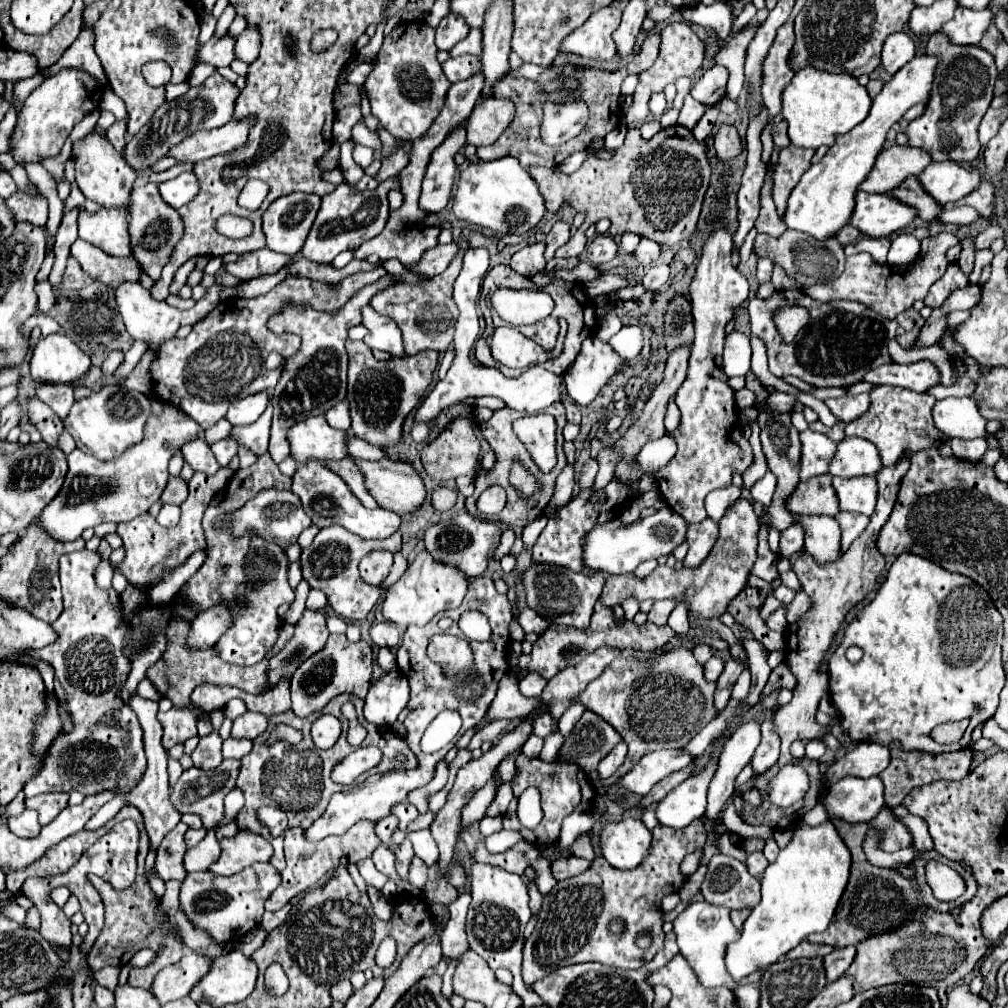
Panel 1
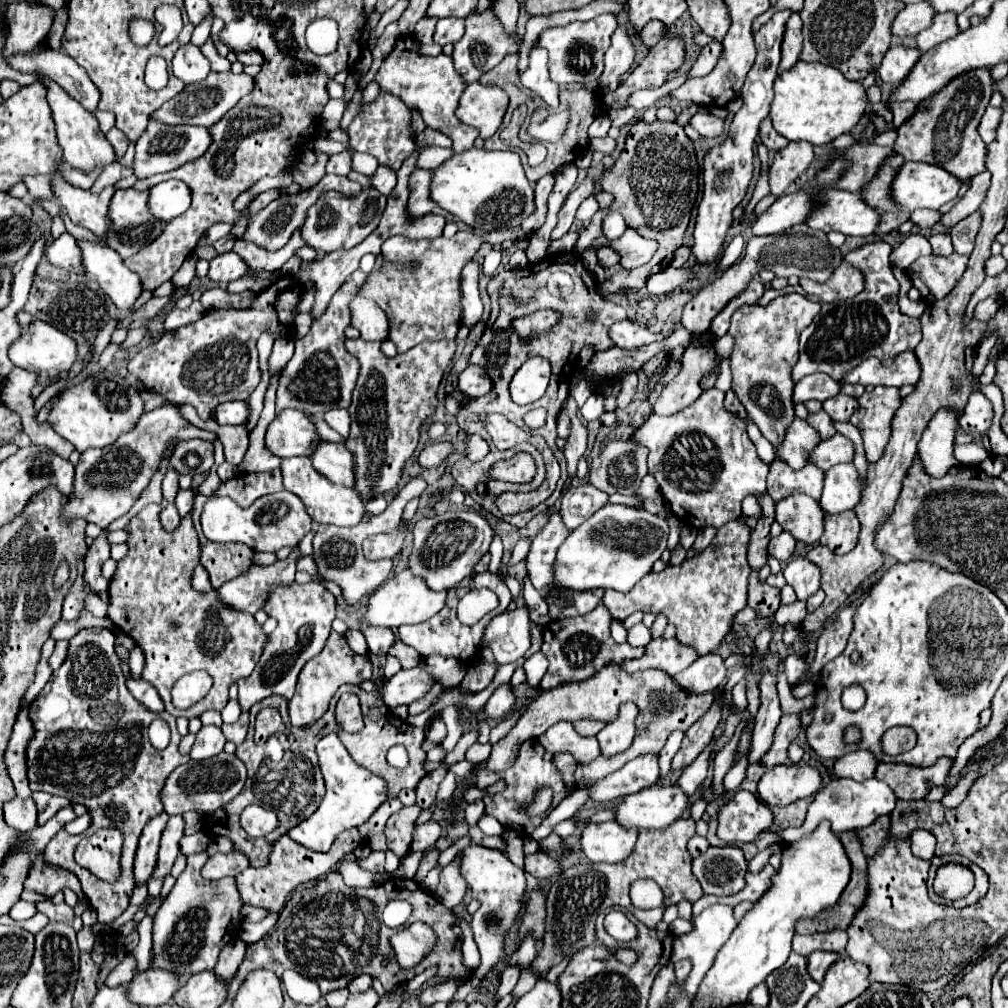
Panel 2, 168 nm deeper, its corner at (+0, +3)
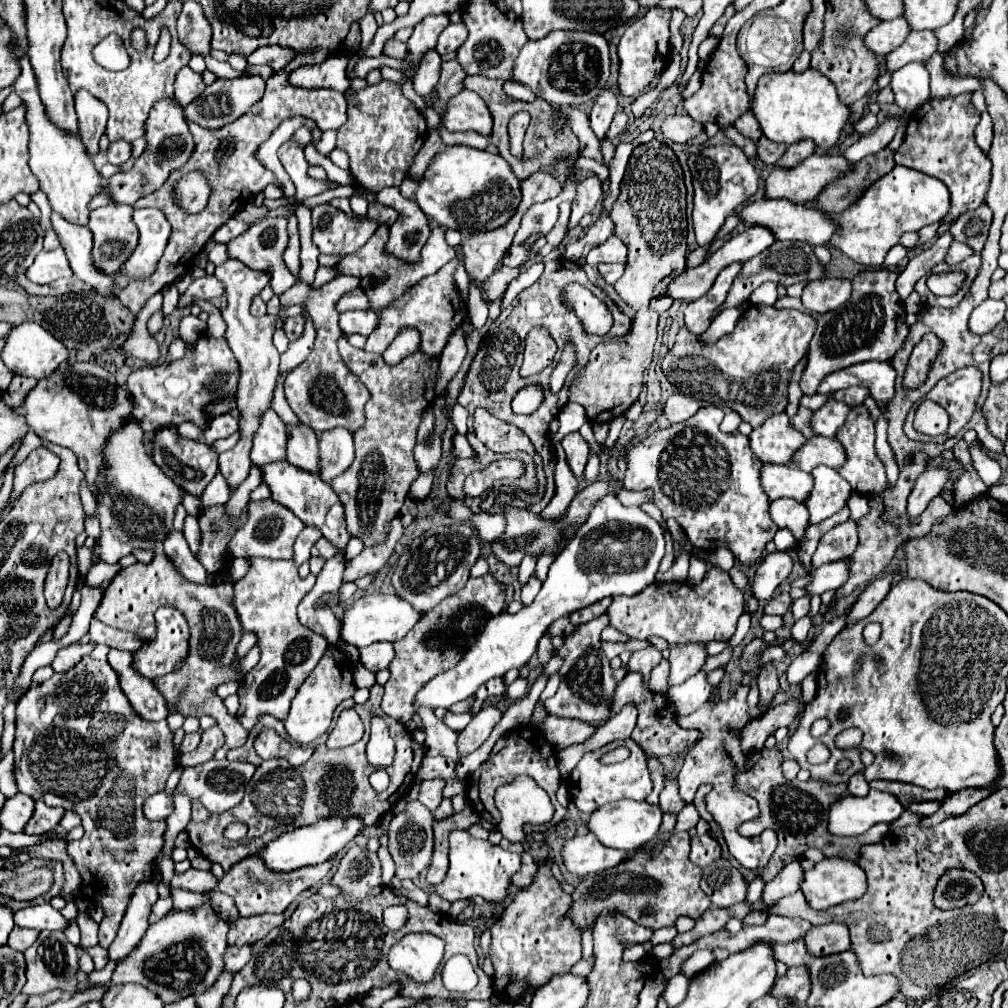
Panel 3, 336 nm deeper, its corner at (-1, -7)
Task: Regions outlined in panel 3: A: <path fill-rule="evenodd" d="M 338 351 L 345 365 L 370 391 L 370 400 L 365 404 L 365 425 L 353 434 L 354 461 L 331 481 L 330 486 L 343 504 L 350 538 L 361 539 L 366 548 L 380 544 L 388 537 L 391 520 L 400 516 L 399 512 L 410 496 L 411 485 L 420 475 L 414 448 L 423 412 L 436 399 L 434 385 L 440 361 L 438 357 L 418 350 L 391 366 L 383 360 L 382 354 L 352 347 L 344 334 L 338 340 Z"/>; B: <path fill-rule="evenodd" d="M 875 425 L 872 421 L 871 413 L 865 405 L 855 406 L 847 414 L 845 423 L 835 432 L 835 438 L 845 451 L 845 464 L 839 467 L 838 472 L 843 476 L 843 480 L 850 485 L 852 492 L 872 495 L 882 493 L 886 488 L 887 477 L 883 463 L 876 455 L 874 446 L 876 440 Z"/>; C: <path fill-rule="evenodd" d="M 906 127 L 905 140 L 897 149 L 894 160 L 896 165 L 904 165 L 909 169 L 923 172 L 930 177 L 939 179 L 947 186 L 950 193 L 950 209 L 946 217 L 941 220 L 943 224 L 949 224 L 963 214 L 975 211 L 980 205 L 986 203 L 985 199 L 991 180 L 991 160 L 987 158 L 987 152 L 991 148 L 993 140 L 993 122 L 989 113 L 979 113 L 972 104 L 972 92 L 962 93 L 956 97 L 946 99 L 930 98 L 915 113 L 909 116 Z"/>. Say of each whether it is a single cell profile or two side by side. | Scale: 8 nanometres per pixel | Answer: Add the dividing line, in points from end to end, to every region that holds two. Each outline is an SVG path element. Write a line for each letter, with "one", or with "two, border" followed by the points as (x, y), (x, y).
A: one
B: one
C: two, border (980, 113), (979, 120), (973, 129), (973, 138), (974, 142), (985, 153)

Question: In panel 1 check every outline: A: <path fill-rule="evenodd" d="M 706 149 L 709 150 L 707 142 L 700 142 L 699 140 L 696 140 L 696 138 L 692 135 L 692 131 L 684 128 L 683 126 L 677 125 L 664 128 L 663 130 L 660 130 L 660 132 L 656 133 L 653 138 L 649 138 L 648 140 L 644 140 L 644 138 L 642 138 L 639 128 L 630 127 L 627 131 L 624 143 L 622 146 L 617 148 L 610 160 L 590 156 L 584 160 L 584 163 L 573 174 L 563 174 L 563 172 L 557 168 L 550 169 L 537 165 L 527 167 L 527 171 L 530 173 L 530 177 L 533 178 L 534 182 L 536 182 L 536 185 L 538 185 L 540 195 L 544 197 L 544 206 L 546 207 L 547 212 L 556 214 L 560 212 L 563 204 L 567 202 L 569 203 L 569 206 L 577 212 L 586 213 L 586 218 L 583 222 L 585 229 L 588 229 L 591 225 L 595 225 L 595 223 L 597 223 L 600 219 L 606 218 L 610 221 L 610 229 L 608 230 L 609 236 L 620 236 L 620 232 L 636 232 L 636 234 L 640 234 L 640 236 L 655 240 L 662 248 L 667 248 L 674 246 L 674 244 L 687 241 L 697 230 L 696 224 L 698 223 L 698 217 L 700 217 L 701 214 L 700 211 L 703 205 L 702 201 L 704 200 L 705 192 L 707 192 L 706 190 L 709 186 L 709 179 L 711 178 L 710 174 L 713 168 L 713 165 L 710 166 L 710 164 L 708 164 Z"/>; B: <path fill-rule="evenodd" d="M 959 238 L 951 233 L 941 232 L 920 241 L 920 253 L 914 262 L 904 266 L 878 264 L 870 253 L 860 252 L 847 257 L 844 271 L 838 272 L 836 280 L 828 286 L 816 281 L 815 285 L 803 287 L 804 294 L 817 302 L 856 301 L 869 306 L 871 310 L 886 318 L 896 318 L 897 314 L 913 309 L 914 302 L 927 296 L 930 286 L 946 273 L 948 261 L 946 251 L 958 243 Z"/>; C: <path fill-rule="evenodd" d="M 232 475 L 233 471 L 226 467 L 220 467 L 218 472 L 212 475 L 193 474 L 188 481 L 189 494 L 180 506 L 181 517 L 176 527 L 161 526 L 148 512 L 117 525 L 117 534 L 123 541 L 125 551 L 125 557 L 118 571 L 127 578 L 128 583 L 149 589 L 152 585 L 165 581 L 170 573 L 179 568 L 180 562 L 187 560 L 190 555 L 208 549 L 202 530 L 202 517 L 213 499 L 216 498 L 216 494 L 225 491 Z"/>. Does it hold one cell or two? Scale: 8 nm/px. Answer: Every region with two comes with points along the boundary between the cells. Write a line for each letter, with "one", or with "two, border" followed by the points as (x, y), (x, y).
A: one
B: one
C: one

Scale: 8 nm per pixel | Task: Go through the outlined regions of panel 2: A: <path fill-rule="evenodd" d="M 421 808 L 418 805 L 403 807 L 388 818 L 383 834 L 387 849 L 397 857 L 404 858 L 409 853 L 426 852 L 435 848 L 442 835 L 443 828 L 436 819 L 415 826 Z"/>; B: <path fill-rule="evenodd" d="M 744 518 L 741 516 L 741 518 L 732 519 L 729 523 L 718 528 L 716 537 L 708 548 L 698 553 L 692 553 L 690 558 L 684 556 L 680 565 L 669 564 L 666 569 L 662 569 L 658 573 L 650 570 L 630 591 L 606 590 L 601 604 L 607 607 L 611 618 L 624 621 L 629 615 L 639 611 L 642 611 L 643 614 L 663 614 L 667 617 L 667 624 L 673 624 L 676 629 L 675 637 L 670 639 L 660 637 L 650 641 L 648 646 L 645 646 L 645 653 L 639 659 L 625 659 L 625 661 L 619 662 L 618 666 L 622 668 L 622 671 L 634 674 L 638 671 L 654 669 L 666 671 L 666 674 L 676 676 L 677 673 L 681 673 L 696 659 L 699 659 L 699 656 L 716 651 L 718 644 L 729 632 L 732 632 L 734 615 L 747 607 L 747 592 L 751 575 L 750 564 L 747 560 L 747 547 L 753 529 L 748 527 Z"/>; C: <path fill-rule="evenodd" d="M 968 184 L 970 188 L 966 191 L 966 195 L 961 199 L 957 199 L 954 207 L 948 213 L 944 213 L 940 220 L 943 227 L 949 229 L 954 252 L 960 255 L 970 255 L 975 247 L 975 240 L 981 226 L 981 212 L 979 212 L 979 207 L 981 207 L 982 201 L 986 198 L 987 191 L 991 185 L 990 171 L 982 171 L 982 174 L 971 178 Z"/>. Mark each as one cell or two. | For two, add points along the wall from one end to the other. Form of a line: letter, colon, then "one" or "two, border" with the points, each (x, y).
A: two, border (415, 826), (408, 849), (409, 852)
B: two, border (676, 636), (680, 642), (690, 645), (698, 656)
C: two, border (978, 210), (971, 212), (948, 228)

